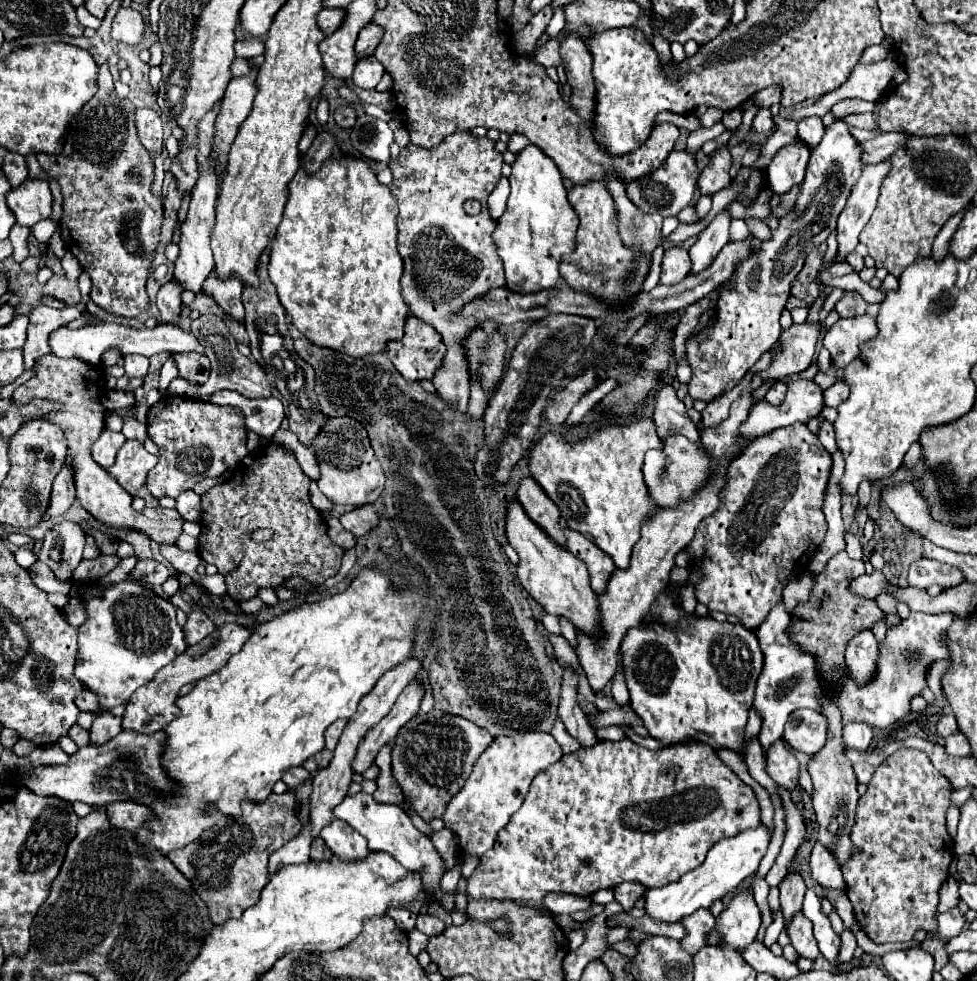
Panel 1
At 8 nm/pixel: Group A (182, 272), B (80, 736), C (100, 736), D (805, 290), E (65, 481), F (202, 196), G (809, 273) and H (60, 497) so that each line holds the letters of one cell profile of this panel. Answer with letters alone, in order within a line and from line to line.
A F
B
C
D G
E H

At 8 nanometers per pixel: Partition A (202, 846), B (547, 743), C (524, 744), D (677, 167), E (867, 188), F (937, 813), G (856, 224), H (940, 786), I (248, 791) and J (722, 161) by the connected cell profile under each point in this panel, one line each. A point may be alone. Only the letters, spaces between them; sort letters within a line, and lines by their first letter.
A
B C
D
E G
F H
I
J

